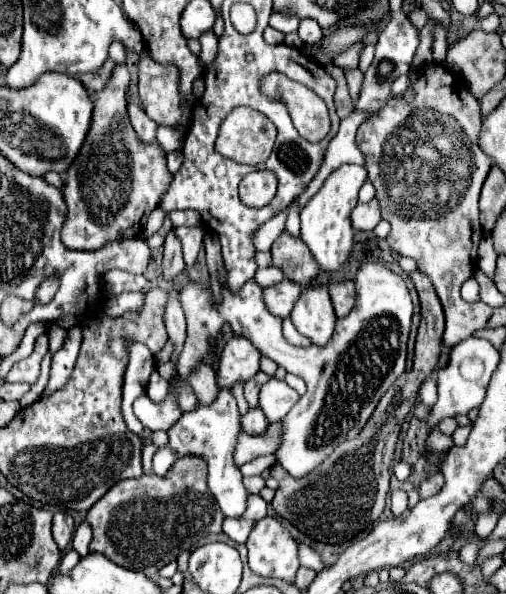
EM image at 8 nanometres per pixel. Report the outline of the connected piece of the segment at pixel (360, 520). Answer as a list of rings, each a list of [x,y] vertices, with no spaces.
[[[415,269],[409,273],[409,277],[415,283],[415,289],[421,301],[421,323],[419,323],[419,331],[415,339],[415,357],[413,357],[411,371],[403,373],[391,385],[391,389],[383,395],[383,399],[379,401],[375,413],[371,415],[371,419],[367,421],[359,437],[343,441],[323,461],[323,465],[319,465],[319,471],[307,475],[305,479],[293,479],[279,465],[271,467],[271,477],[279,481],[279,489],[275,493],[275,499],[271,501],[271,507],[275,509],[277,515],[287,519],[291,525],[295,523],[301,533],[305,533],[307,537],[315,541],[333,543],[333,545],[345,543],[357,537],[359,533],[367,531],[373,523],[379,521],[385,509],[385,497],[389,493],[391,463],[397,449],[397,437],[399,437],[401,425],[411,405],[415,405],[421,383],[429,377],[429,373],[437,365],[439,351],[441,351],[441,335],[445,327],[443,309],[433,289],[433,283],[425,273]]]

